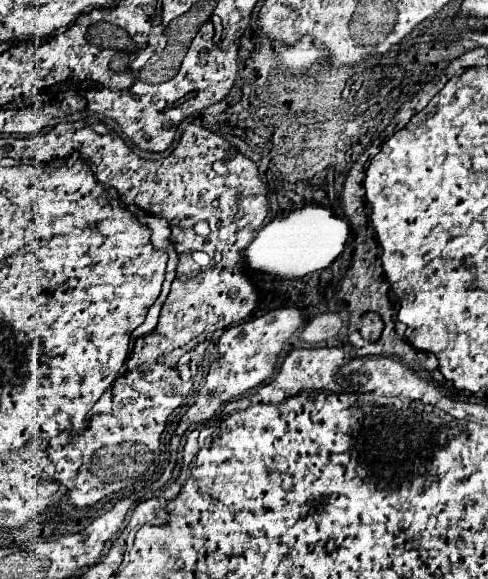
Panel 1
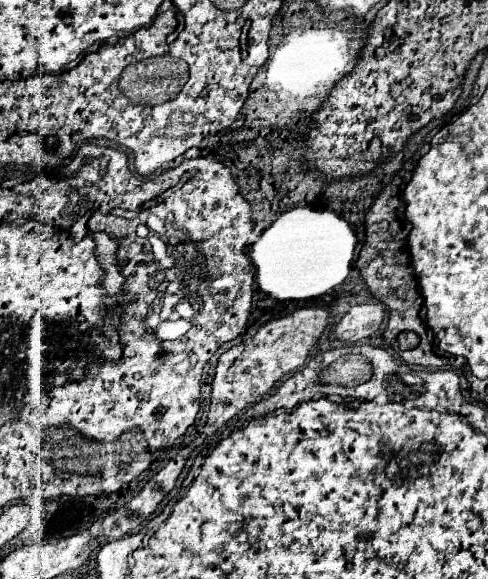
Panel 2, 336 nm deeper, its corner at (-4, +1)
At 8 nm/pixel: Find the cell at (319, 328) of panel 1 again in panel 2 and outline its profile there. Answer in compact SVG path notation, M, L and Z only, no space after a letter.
M382 302L352 306L350 312L336 324L336 338L344 344L354 344L362 338L374 336L382 326L386 310L388 308Z

